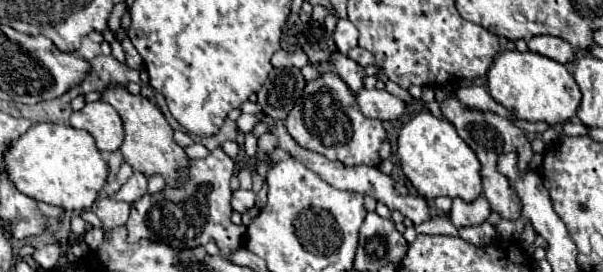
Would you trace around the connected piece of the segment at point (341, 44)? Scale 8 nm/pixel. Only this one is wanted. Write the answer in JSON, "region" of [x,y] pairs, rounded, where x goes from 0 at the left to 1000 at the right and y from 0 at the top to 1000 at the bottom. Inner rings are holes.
{"region":[[[561,70],[554,151],[564,195],[577,195],[584,173],[594,165],[594,107],[577,70]]]}

